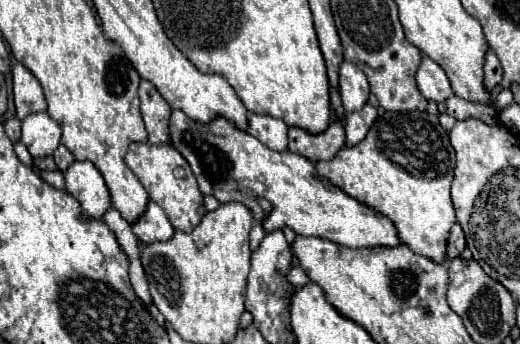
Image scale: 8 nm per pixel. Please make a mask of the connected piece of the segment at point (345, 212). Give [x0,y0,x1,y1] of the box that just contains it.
[170,111,402,249]

